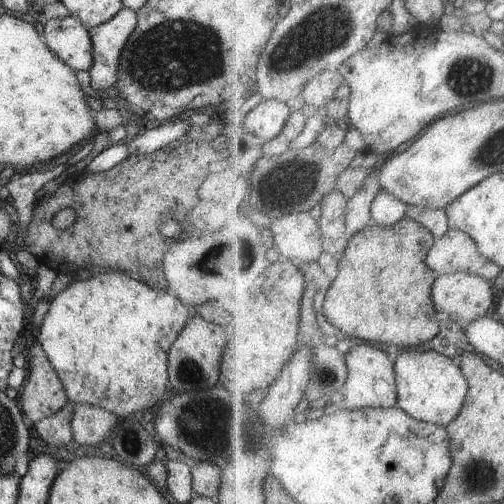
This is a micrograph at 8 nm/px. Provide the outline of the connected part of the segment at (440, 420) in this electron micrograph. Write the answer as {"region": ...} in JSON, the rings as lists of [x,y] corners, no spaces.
{"region":[[[409,349],[399,354],[395,363],[399,380],[399,409],[404,409],[417,419],[446,427],[462,414],[471,395],[471,381],[456,360],[438,351]]]}

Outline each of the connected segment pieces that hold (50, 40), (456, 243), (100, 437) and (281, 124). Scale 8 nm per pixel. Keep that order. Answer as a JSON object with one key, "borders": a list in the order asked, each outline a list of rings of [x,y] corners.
{"borders":[[[[72,15],[47,20],[44,26],[45,44],[68,64],[74,72],[92,66],[92,42],[89,30]]],[[[450,229],[428,254],[427,263],[441,275],[466,271],[494,280],[500,276],[500,267],[484,256],[474,236],[460,229]]],[[[74,403],[71,431],[78,444],[99,446],[114,435],[120,418],[112,412],[89,404]]],[[[282,100],[250,101],[244,105],[243,112],[246,130],[265,141],[278,138],[290,120],[290,114],[293,112],[291,105],[292,103]]]]}

